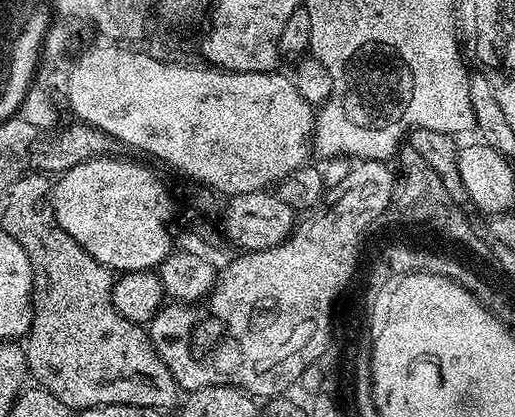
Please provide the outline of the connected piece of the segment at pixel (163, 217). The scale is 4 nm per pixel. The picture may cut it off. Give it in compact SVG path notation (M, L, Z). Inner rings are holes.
M93 158L61 174L52 188L54 217L94 261L106 265L109 271L150 271L159 268L162 260L174 250L172 218L176 215L176 203L167 181L154 168L122 158Z

